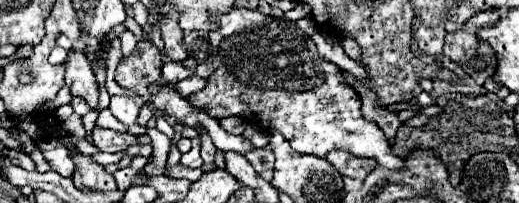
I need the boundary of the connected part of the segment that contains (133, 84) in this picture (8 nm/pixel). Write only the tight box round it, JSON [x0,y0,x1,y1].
[114,35,168,103]

